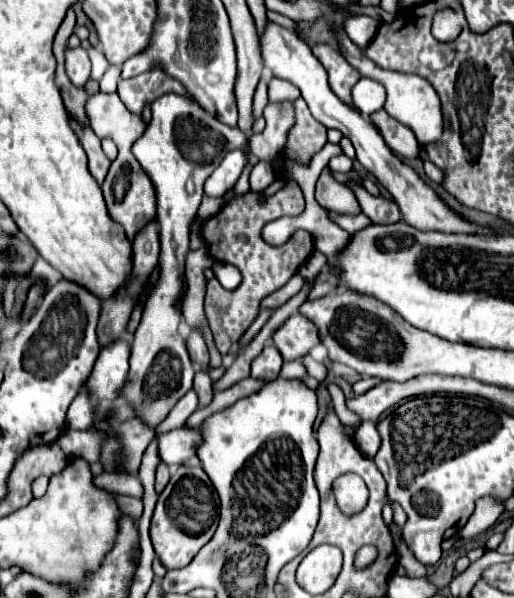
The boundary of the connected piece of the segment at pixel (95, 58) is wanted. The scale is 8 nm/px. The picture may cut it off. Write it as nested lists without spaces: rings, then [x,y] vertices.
[[[89,42],[83,44],[83,48],[87,50],[87,54],[89,54],[89,58],[91,58],[91,78],[101,80],[101,76],[103,76],[105,70],[109,68],[109,62],[105,60],[105,54],[101,52],[101,48],[95,48],[95,46],[91,46]]]

